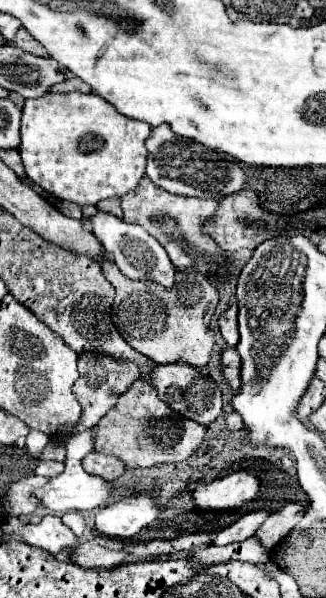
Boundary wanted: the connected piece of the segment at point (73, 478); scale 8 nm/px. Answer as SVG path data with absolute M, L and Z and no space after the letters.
M92 428L74 435L74 439L70 439L70 443L66 443L66 469L50 479L46 483L46 487L38 489L38 499L44 507L48 507L52 513L68 513L68 511L94 511L94 509L100 509L104 507L114 489L116 489L116 483L114 481L108 481L100 475L90 475L82 469L80 465L80 457L85 456L86 454L94 450L94 439L92 439Z

